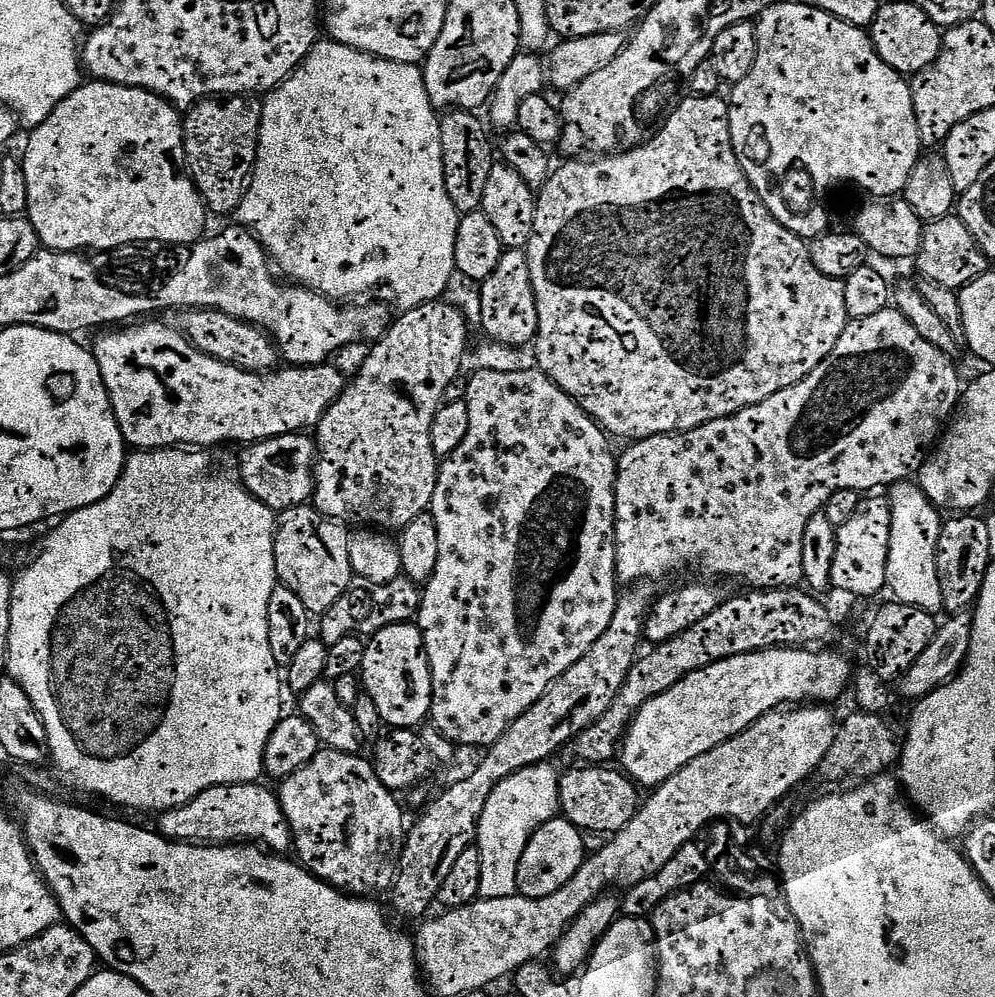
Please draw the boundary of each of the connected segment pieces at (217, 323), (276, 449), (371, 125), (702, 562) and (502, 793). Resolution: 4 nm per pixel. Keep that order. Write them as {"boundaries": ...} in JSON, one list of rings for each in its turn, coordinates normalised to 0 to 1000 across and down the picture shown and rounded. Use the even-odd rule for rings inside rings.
{"boundaries":[[[[195,309],[180,314],[179,328],[189,342],[208,357],[219,359],[228,365],[239,367],[244,373],[260,373],[268,375],[282,364],[283,358],[278,350],[277,342],[256,325],[235,319],[231,315],[214,313],[212,309]]],[[[288,433],[269,441],[258,441],[244,450],[239,480],[252,497],[257,497],[268,510],[280,516],[314,502],[318,476],[318,443],[306,433]]],[[[333,38],[323,39],[310,52],[310,56],[289,79],[264,97],[263,118],[261,119],[261,137],[257,151],[257,164],[253,169],[253,180],[243,203],[237,209],[236,220],[256,235],[265,252],[275,262],[282,274],[286,273],[290,282],[329,297],[331,301],[350,303],[353,297],[362,297],[381,285],[391,285],[394,293],[406,304],[406,307],[433,305],[441,302],[450,289],[458,272],[458,236],[462,226],[463,214],[459,213],[452,195],[448,195],[448,175],[444,162],[443,117],[440,109],[432,102],[428,94],[428,82],[422,64],[405,64],[395,60],[386,60],[383,56],[374,56],[371,52],[361,52]]],[[[893,307],[874,319],[856,321],[850,327],[842,347],[825,365],[818,367],[810,379],[790,391],[782,391],[774,399],[758,407],[739,413],[725,421],[702,427],[692,433],[672,433],[670,437],[650,437],[630,446],[627,454],[622,454],[619,467],[619,581],[624,587],[639,588],[642,582],[655,582],[658,578],[667,578],[670,574],[683,574],[686,570],[701,570],[704,574],[713,574],[716,580],[731,580],[733,583],[749,582],[749,587],[757,591],[799,590],[807,583],[806,542],[810,536],[810,524],[818,520],[820,514],[829,509],[828,505],[839,493],[848,493],[857,489],[864,495],[872,495],[884,488],[895,487],[912,481],[924,474],[926,465],[933,460],[947,430],[960,414],[967,396],[967,384],[961,374],[961,365],[954,354],[935,347],[912,319]]],[[[548,764],[529,768],[513,780],[501,784],[488,800],[488,812],[484,812],[482,830],[478,835],[477,850],[482,852],[483,884],[481,900],[505,901],[520,898],[521,865],[529,857],[529,849],[540,830],[564,817],[562,786],[564,775],[558,765]]]]}

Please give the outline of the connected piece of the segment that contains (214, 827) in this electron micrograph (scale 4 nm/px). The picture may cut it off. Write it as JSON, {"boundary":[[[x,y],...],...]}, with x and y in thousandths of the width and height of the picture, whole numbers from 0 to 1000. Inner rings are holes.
{"boundary":[[[264,785],[220,786],[209,790],[199,800],[169,814],[160,815],[159,834],[171,843],[228,847],[230,845],[260,845],[266,852],[285,857],[294,850],[293,829],[276,793],[264,790]]]}

